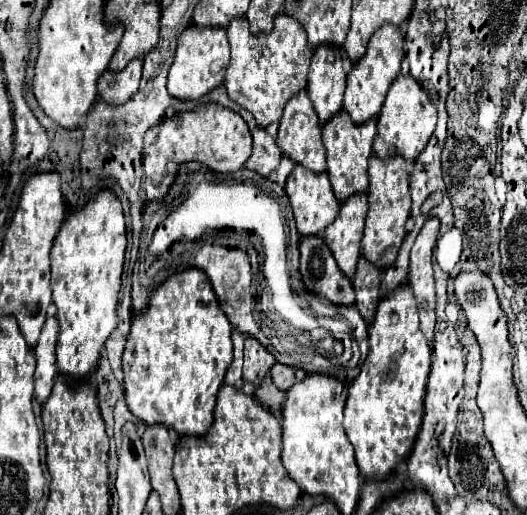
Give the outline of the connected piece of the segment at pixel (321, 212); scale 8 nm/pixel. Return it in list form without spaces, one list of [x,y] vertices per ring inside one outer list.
[[[295,164],[293,172],[287,178],[285,192],[289,196],[295,224],[297,224],[297,230],[301,236],[311,236],[311,234],[323,232],[335,220],[335,216],[339,212],[339,202],[331,190],[331,182],[329,182],[327,172],[313,172],[313,170],[303,168],[301,164]]]

